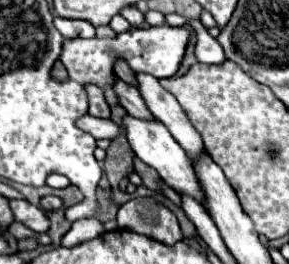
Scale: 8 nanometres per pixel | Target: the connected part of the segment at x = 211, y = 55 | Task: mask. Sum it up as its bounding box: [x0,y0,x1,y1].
[191,20,225,64]

